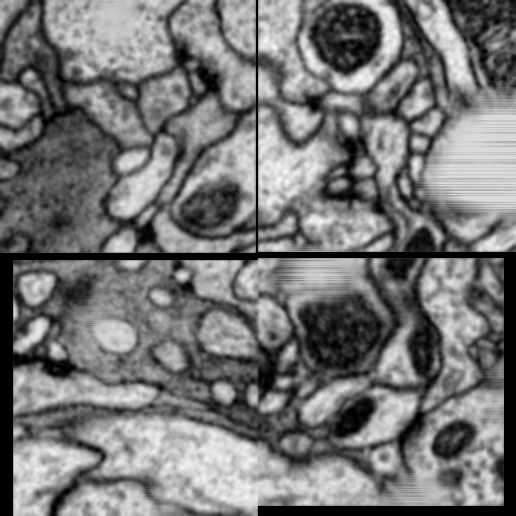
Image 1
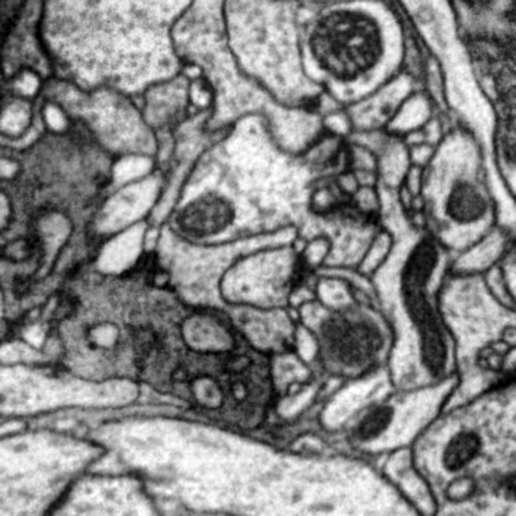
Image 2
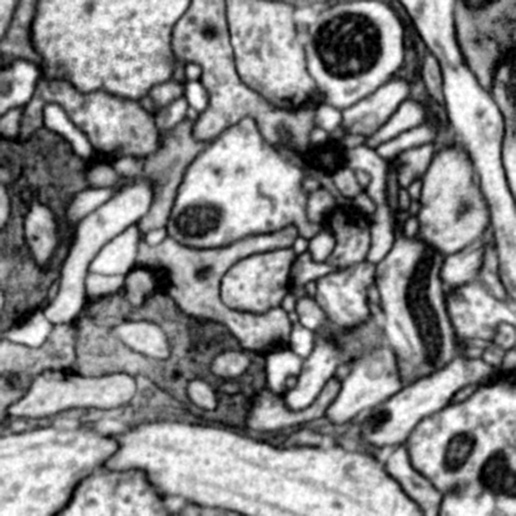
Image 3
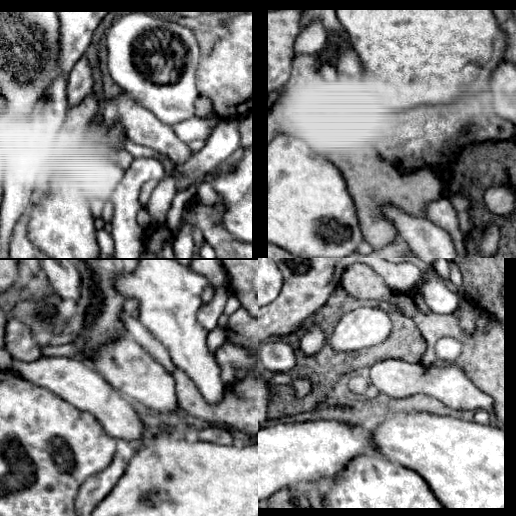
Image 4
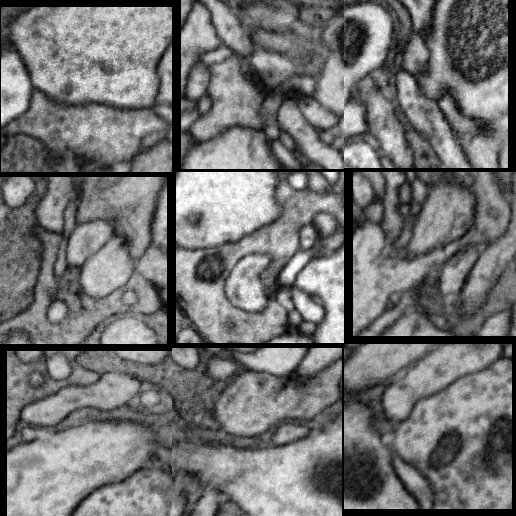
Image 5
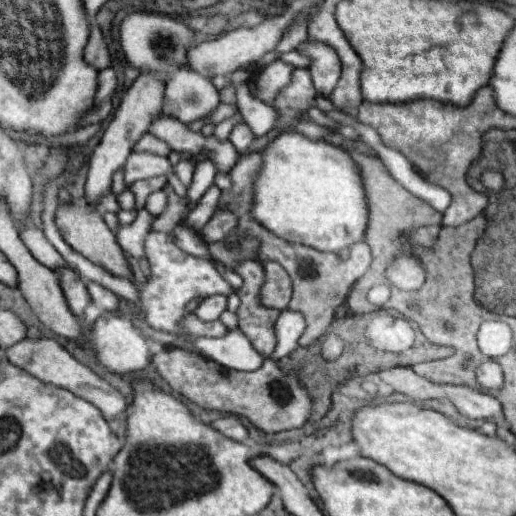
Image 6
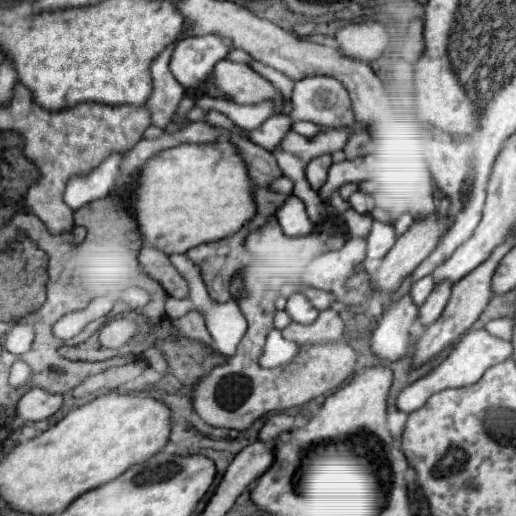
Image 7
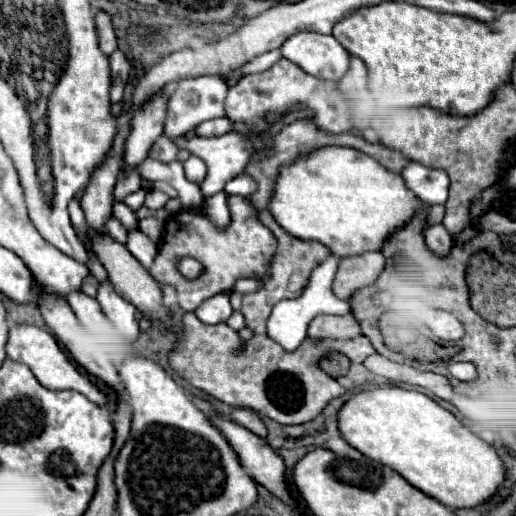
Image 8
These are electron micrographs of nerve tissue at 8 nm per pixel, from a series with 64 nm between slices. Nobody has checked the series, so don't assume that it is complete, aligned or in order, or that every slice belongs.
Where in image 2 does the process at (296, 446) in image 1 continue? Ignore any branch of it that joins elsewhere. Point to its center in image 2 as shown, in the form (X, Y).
(310, 444)

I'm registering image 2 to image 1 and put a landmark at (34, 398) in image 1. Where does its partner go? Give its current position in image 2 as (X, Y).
(22, 396)

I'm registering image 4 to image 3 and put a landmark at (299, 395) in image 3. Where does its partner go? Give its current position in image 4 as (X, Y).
(216, 396)

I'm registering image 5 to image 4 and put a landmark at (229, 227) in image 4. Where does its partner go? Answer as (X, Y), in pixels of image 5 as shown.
(283, 214)

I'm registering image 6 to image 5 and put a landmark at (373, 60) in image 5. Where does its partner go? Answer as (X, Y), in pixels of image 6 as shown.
(134, 64)

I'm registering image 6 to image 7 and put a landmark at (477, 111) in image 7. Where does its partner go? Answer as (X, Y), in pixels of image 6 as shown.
(38, 111)

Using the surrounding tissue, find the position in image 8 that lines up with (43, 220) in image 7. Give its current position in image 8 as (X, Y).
(472, 220)

